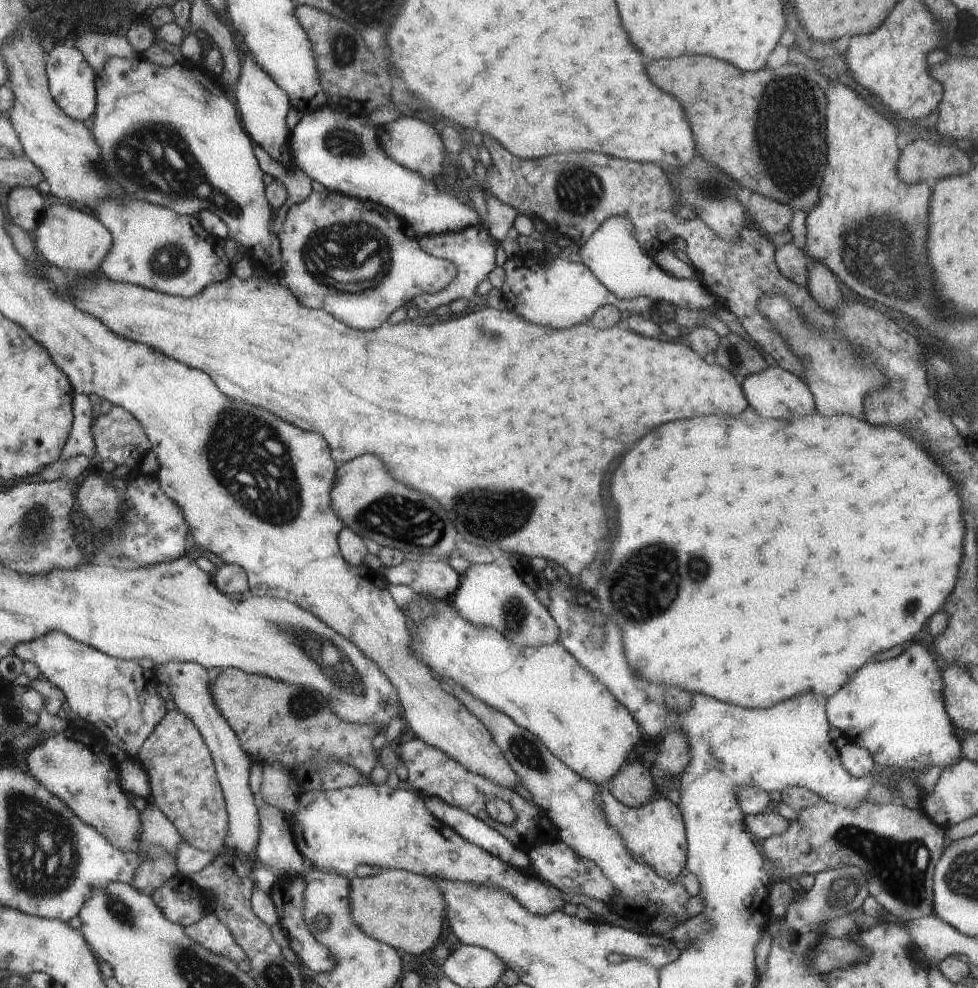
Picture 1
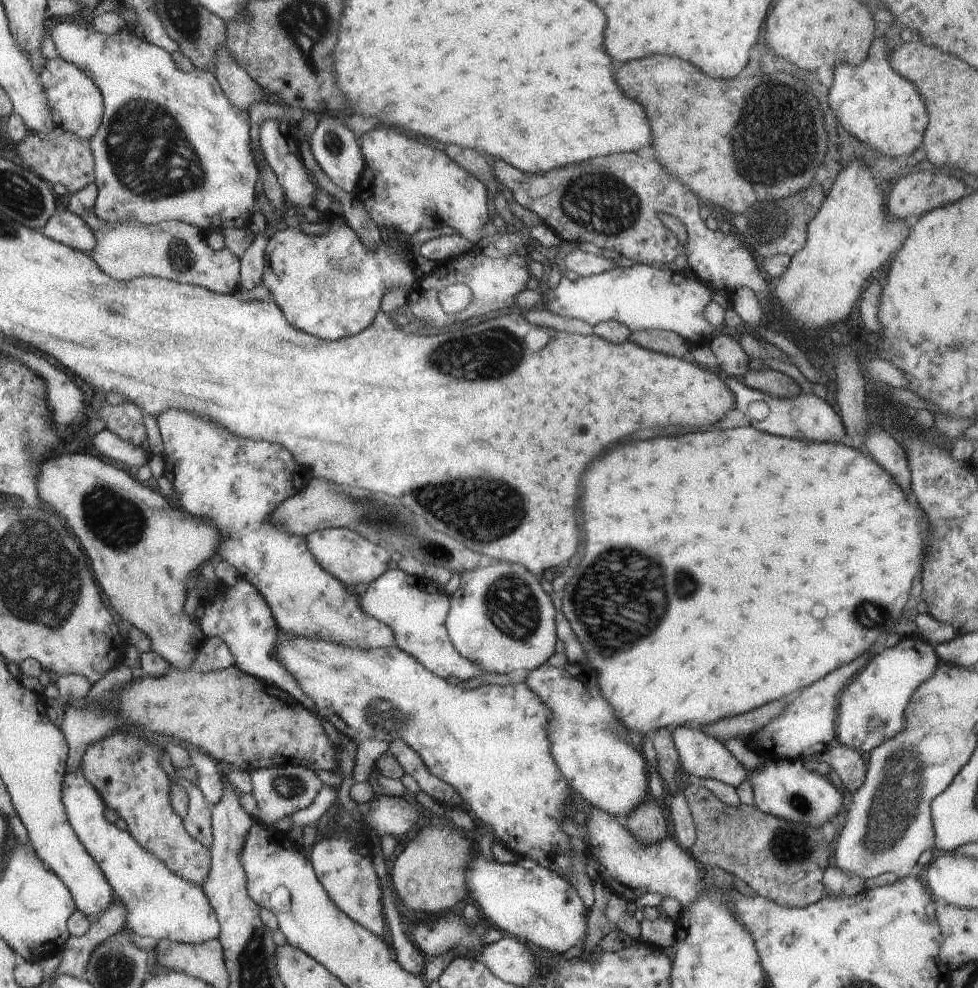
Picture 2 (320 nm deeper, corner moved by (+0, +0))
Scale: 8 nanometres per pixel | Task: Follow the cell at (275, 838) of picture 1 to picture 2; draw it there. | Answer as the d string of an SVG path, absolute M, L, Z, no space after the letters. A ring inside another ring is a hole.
M282 762L271 763L268 767L253 770L250 772L250 778L253 788L252 795L260 809L258 821L274 827L276 820L308 808L323 785L322 780L312 768Z

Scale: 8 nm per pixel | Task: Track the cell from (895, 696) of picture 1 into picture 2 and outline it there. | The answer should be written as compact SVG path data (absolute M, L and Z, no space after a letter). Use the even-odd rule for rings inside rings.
M916 634L902 637L895 646L885 648L872 656L866 666L842 689L840 705L837 706L836 743L846 745L864 755L882 744L882 741L898 734L905 725L904 711L910 696L922 681L928 680L934 674L938 661L935 647Z

